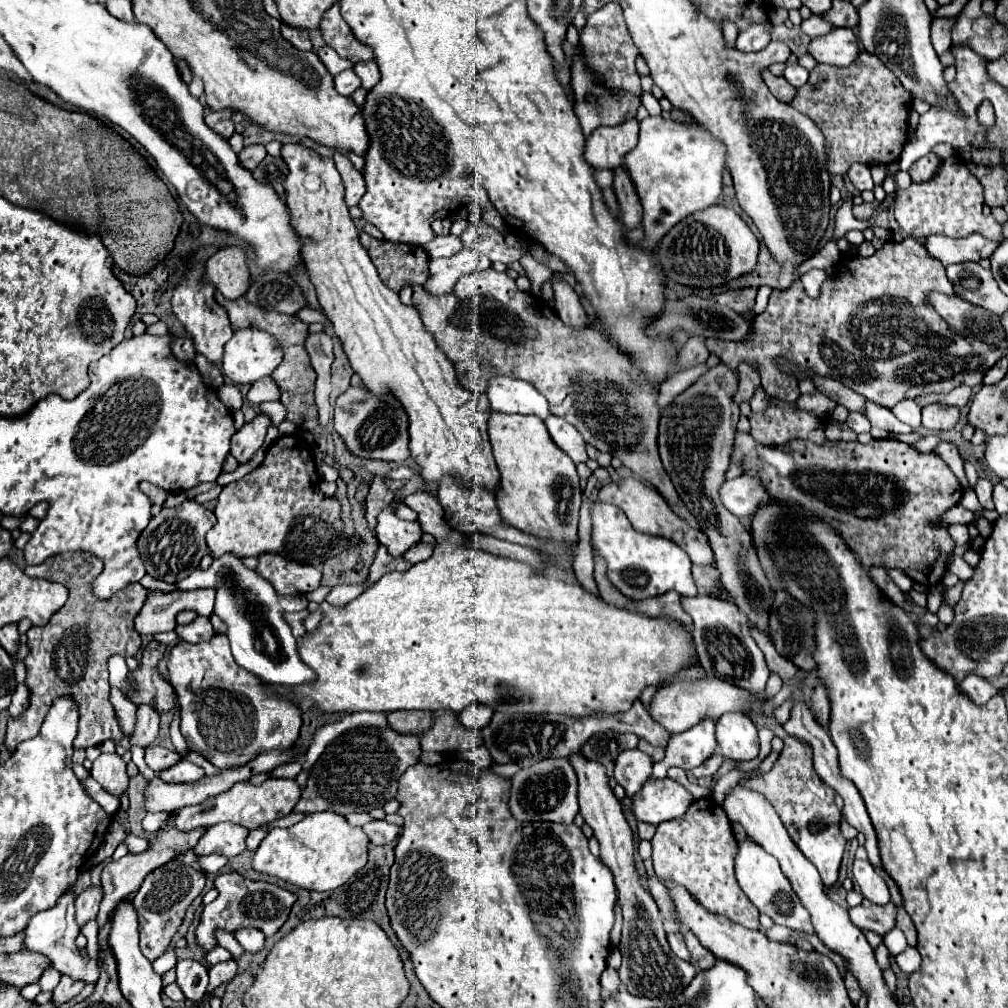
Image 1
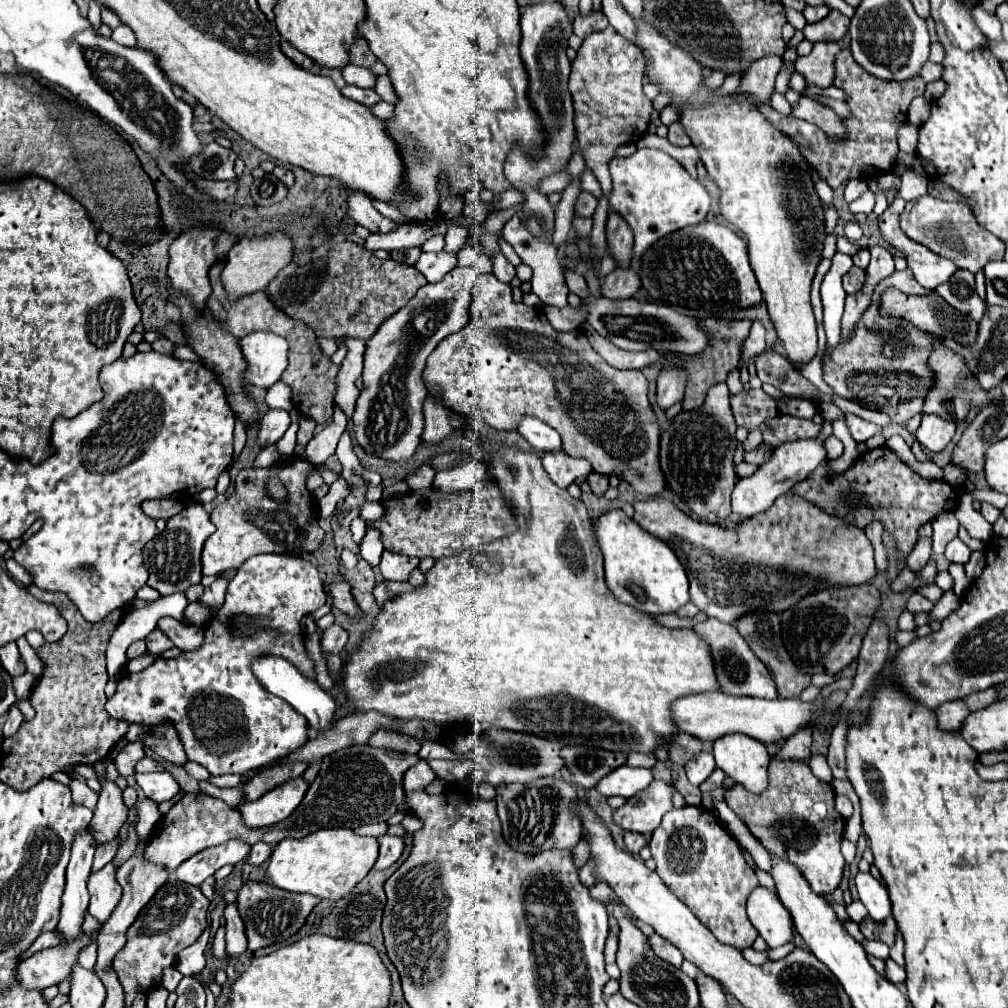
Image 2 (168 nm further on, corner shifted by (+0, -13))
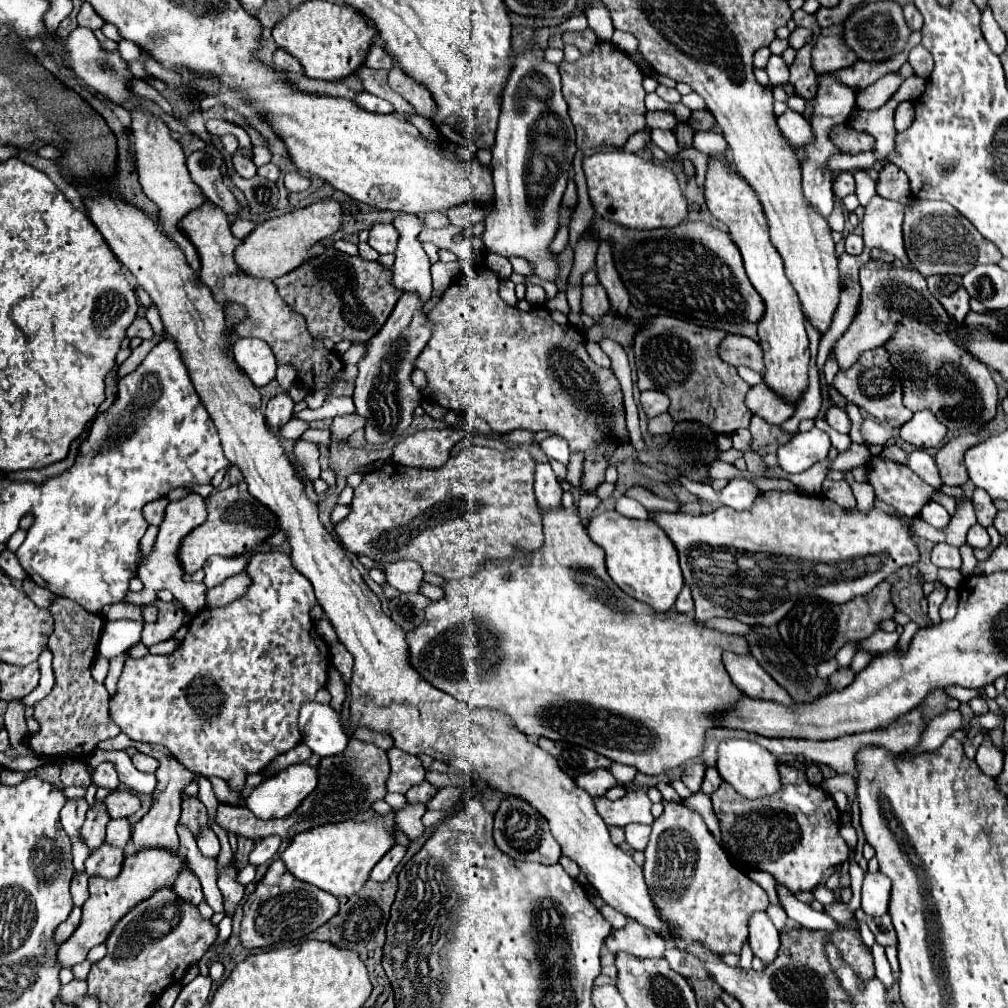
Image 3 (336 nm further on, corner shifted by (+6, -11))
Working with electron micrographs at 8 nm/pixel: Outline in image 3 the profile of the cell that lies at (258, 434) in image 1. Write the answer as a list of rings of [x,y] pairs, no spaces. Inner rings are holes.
[[[279,392],[277,396],[273,396],[267,404],[267,412],[265,412],[265,418],[267,418],[267,424],[271,428],[281,428],[283,424],[287,424],[293,416],[293,406],[295,402],[291,400],[291,396],[287,392]]]

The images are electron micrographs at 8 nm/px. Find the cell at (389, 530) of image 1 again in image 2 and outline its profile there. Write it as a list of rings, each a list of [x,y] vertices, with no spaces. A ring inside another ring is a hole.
[[[383,550],[381,556],[381,574],[385,580],[407,580],[407,576],[411,574],[413,568],[417,568],[419,560],[417,558],[409,558],[403,554],[397,554],[393,550]]]

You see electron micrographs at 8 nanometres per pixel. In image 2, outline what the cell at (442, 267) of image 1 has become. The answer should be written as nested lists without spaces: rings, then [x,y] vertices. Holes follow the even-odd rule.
[[[469,266],[455,268],[441,282],[419,288],[409,304],[387,318],[373,338],[367,340],[363,390],[351,418],[353,438],[367,454],[393,462],[405,462],[415,454],[423,430],[421,402],[427,390],[421,382],[421,372],[425,360],[439,340],[461,330],[469,320],[467,308],[471,302],[471,288],[473,270]]]

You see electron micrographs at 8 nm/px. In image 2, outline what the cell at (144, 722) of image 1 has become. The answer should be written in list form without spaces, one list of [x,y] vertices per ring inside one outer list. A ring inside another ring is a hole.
[[[131,742],[127,744],[115,758],[115,764],[117,764],[117,770],[121,776],[129,776],[133,774],[135,770],[135,764],[145,756],[145,748],[141,746],[141,742]]]

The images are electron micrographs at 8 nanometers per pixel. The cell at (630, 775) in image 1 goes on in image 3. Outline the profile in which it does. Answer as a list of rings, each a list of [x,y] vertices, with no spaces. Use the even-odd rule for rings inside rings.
[[[599,768],[599,770],[595,770],[595,772],[587,772],[587,774],[583,774],[583,776],[577,776],[577,778],[575,778],[575,784],[579,784],[579,788],[583,788],[583,790],[589,792],[593,798],[597,798],[597,796],[603,796],[609,788],[617,786],[619,782],[611,776],[609,770]]]

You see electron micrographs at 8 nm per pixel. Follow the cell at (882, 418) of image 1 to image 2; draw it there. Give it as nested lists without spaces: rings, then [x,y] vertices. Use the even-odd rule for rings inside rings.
[[[845,414],[845,420],[847,420],[847,426],[849,426],[855,442],[865,442],[865,440],[873,438],[875,434],[881,434],[881,426],[871,424],[871,422],[855,416],[855,414]]]

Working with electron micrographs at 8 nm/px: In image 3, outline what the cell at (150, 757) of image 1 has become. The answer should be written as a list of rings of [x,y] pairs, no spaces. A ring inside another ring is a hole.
[[[141,752],[133,754],[131,760],[133,760],[135,768],[141,770],[141,772],[155,772],[157,766],[159,766],[159,762],[157,762],[155,758],[151,758],[151,756],[147,756],[147,754],[141,754]]]

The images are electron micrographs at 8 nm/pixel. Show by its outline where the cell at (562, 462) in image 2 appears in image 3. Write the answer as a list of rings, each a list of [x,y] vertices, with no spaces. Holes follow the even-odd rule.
[[[539,463],[535,470],[535,498],[537,506],[543,512],[543,508],[557,508],[561,506],[561,486],[557,482],[555,472],[551,470],[551,464]]]

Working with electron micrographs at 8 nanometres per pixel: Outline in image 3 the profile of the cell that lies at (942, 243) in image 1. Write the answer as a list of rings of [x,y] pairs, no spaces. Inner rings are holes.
[[[873,196],[871,202],[865,206],[865,216],[861,222],[865,250],[867,252],[871,252],[873,248],[885,250],[887,254],[899,258],[907,268],[911,268],[903,248],[901,224],[903,224],[903,204],[895,200],[885,200],[881,196]]]

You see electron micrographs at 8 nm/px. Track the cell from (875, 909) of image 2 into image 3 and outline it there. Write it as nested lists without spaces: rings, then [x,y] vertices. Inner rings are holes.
[[[881,872],[865,874],[863,880],[863,900],[861,908],[867,916],[883,916],[889,910],[889,894],[891,894],[891,880]]]

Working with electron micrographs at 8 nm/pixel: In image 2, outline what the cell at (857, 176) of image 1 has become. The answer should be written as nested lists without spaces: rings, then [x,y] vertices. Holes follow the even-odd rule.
[[[849,180],[847,186],[845,186],[845,200],[847,202],[853,202],[857,200],[861,194],[865,194],[869,190],[867,182],[865,180]]]

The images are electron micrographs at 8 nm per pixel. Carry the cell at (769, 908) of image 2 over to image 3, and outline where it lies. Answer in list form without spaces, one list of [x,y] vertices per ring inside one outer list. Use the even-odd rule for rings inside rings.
[[[755,912],[749,920],[749,946],[753,956],[771,964],[779,950],[779,932],[765,912]]]

